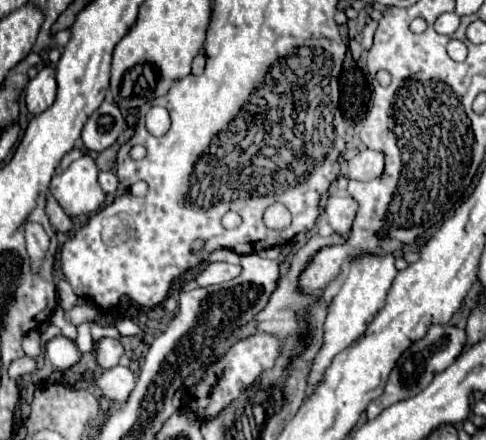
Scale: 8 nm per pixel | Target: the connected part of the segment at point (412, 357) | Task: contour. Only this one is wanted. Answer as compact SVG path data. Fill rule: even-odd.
M430 326L428 334L414 342L398 360L398 364L394 366L394 370L390 372L390 378L386 382L386 388L382 392L382 396L378 396L376 400L372 400L368 404L366 416L368 420L376 418L382 410L386 410L388 406L402 402L406 398L412 398L416 394L420 394L420 390L424 390L424 386L428 386L428 382L432 382L432 378L436 376L436 372L444 372L464 350L466 344L466 332L458 330L454 326Z

